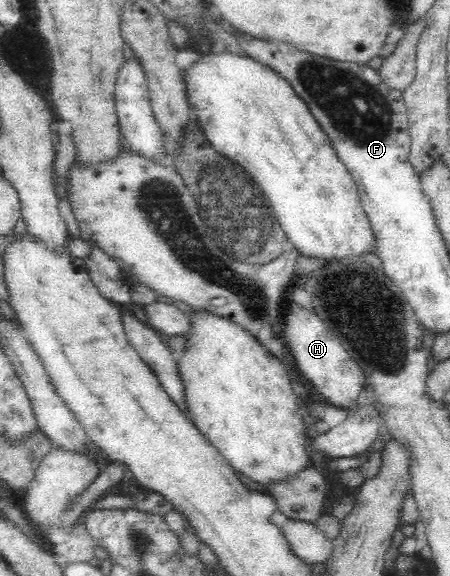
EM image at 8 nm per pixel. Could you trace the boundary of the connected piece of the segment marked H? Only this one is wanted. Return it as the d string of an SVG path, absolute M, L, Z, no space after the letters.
M293 297L286 302L286 312L283 314L282 338L296 362L296 368L300 370L300 376L311 381L316 397L323 398L327 404L348 410L366 386L366 377L360 365L346 352L342 343L328 330L324 319L314 309L300 304Z

